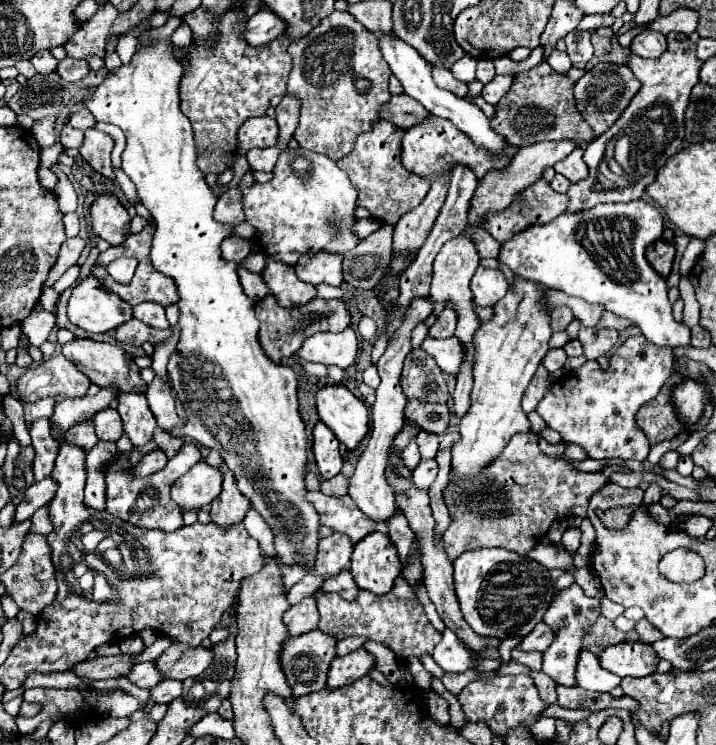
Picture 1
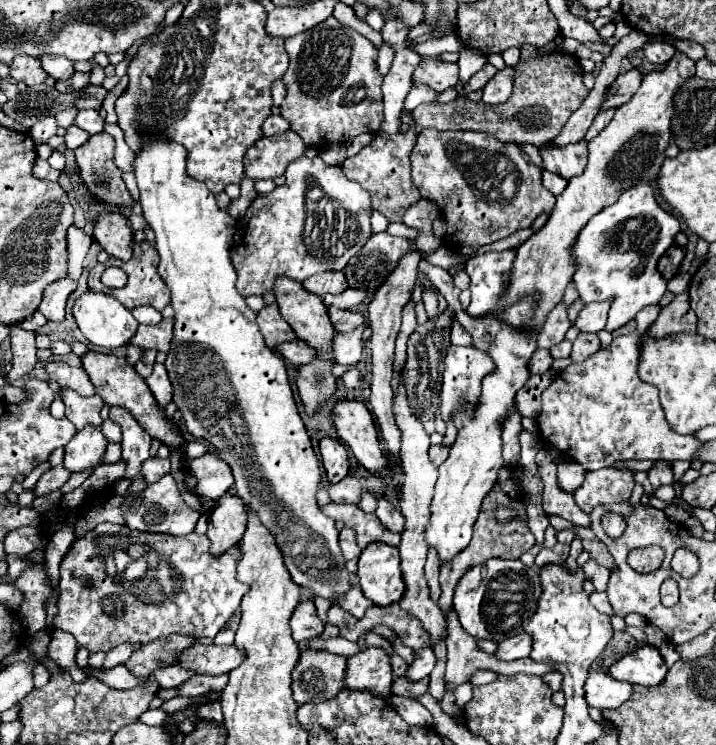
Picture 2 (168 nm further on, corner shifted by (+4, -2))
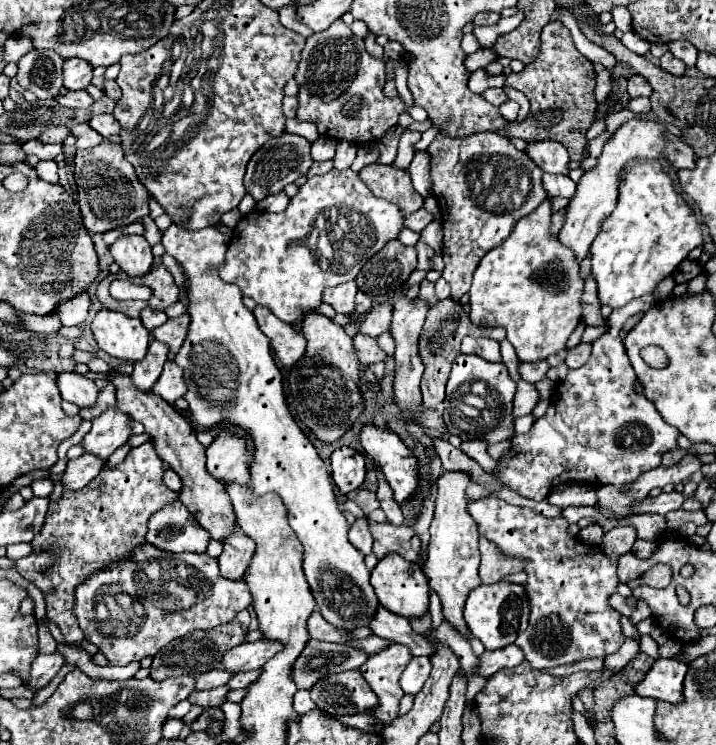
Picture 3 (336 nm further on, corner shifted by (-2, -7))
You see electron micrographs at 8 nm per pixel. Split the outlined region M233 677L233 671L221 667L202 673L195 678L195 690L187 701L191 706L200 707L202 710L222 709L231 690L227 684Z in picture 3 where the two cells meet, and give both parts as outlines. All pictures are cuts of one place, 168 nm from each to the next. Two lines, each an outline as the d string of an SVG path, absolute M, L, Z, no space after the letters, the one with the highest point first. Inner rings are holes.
M221 667L213 669L213 671L207 671L207 673L202 673L195 678L195 690L209 690L227 686L233 677L233 671Z
M221 686L209 690L194 690L188 696L187 701L191 706L197 706L202 710L219 710L223 708L223 704L227 700L228 693L231 688L228 686Z

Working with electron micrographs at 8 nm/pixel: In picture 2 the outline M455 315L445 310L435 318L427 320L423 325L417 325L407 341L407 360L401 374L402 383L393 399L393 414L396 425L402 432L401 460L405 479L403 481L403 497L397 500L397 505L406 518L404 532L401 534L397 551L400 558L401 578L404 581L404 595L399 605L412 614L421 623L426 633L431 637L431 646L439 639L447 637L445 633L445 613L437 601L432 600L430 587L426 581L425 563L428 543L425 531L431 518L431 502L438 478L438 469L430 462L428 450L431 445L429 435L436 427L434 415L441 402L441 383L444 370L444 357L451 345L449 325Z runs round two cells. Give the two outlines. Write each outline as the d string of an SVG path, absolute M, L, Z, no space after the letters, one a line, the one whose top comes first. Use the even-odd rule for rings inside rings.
M445 310L435 318L427 320L423 325L417 325L407 341L407 360L401 374L405 394L412 415L422 423L426 434L432 435L436 427L434 415L441 402L441 383L444 370L444 357L451 345L449 325L455 315Z
M403 383L398 387L397 395L393 399L393 414L396 425L402 432L401 460L405 472L403 497L397 500L397 505L406 518L404 532L401 534L400 543L397 546L401 578L405 585L404 595L402 595L399 605L406 610L406 613L410 613L418 619L426 633L430 635L431 646L433 646L437 644L439 639L447 637L444 610L440 609L437 601L432 600L425 575L425 563L429 550L425 531L430 523L431 502L438 478L438 469L434 463L430 462L428 457L428 450L431 445L429 434L426 434L422 423L412 415Z

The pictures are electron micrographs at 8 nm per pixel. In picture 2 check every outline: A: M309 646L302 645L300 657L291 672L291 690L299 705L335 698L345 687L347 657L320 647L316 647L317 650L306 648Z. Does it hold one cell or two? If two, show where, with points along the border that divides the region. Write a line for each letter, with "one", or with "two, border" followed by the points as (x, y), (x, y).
A: one

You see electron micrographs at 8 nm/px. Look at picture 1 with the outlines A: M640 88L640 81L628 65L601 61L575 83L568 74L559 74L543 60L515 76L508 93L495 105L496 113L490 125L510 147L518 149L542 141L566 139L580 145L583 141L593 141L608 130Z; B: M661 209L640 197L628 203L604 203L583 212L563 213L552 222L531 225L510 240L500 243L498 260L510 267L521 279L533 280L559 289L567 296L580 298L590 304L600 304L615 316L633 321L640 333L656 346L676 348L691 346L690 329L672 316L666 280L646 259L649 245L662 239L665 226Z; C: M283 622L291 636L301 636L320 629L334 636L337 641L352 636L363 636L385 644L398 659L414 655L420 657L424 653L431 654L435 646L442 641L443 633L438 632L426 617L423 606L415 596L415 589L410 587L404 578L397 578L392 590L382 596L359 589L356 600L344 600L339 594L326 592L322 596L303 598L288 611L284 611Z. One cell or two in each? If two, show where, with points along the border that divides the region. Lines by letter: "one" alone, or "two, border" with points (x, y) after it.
A: two, border (575, 83), (572, 87), (575, 106), (595, 136)
B: one
C: two, border (317, 599), (318, 614), (318, 628)

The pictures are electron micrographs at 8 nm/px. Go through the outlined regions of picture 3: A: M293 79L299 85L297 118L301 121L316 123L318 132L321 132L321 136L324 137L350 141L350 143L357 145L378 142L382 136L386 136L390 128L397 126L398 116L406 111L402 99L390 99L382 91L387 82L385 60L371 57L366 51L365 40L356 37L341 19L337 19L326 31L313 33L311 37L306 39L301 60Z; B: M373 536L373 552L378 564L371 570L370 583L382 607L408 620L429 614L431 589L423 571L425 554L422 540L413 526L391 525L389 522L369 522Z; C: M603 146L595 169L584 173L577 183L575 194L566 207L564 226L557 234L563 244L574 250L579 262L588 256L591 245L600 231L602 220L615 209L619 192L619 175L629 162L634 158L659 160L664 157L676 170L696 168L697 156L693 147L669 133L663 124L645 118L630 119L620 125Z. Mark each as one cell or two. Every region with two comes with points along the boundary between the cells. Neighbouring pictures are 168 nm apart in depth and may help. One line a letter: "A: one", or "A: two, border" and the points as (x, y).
A: one
B: two, border (379, 559), (385, 554), (397, 553), (408, 560), (418, 562), (422, 566)
C: one

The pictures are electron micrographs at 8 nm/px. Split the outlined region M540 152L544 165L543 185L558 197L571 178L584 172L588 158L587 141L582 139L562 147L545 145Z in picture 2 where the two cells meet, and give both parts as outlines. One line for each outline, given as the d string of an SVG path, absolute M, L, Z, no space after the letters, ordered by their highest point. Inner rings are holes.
M582 139L568 146L545 145L540 149L544 169L570 181L585 170L588 158L587 141Z
M544 169L542 173L542 182L544 187L552 192L554 197L558 197L559 194L564 191L569 181L562 178L562 176L558 176L558 174L553 174L553 172L548 172Z

